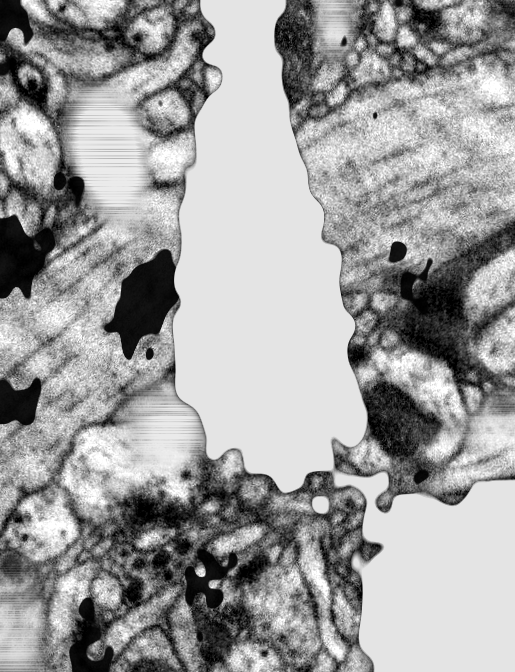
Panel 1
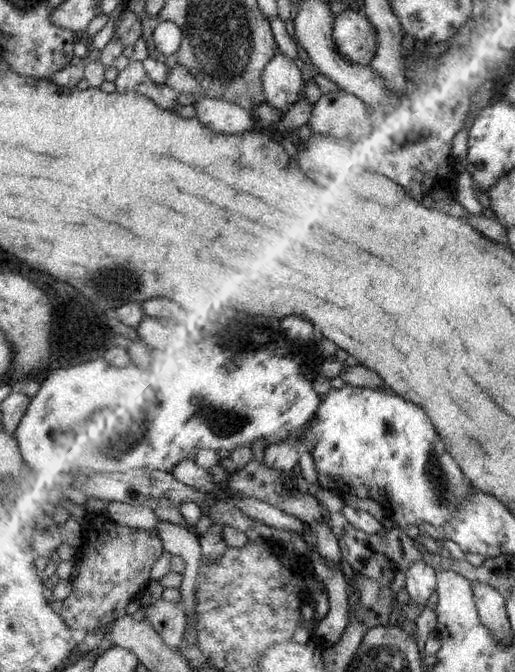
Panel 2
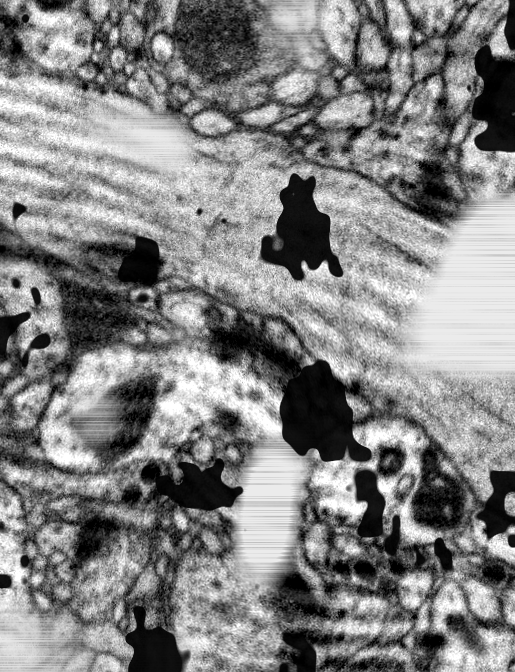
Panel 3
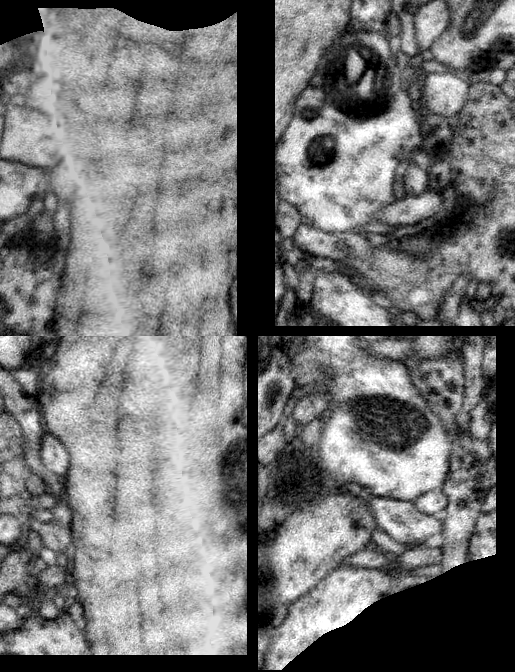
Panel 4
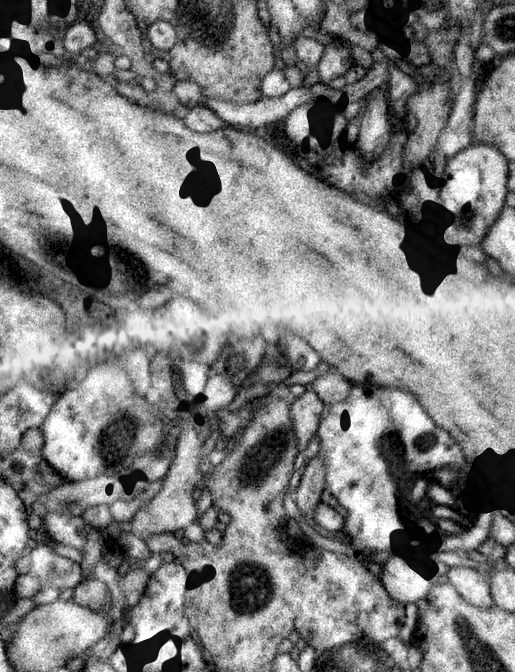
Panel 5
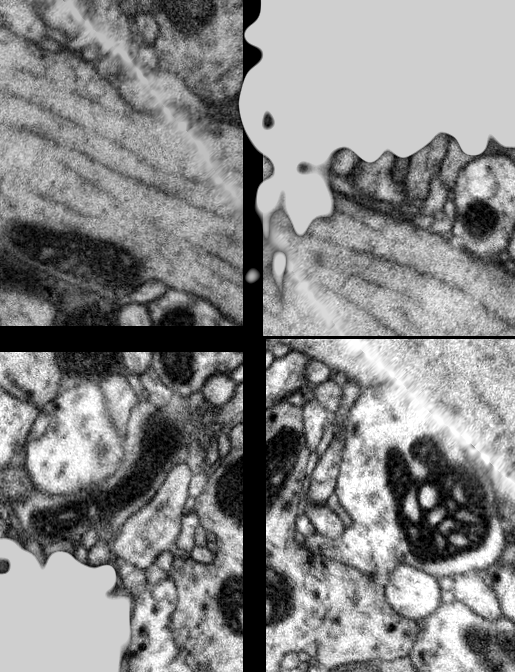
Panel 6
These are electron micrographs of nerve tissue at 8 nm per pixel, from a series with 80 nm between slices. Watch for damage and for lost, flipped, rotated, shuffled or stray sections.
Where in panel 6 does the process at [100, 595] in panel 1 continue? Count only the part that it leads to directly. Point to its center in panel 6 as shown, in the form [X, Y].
[415, 594]

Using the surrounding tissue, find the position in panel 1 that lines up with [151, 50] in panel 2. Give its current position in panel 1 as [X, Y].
[353, 43]

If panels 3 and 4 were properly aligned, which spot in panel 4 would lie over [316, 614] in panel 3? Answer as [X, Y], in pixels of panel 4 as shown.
[494, 181]

